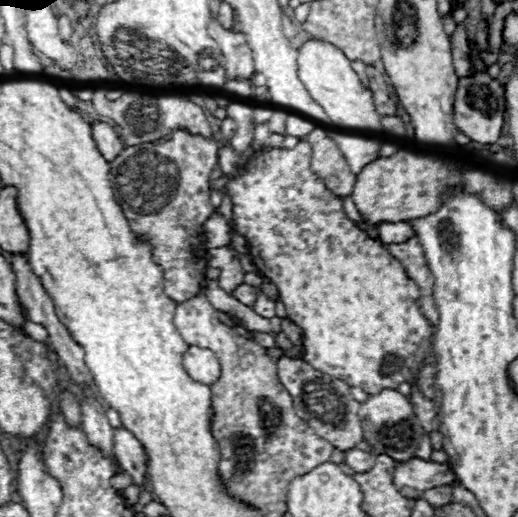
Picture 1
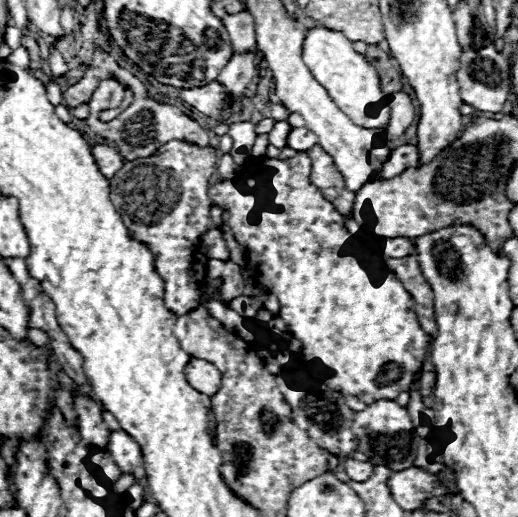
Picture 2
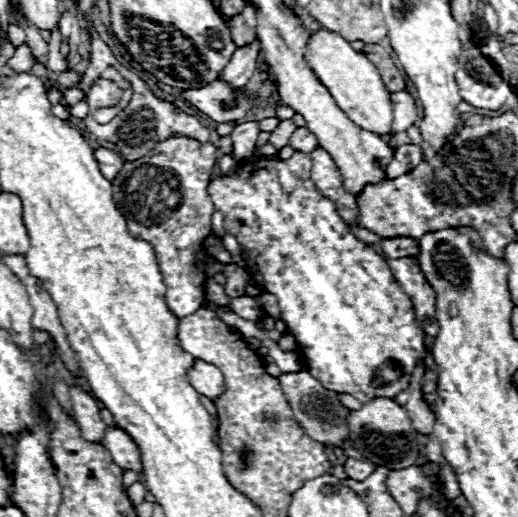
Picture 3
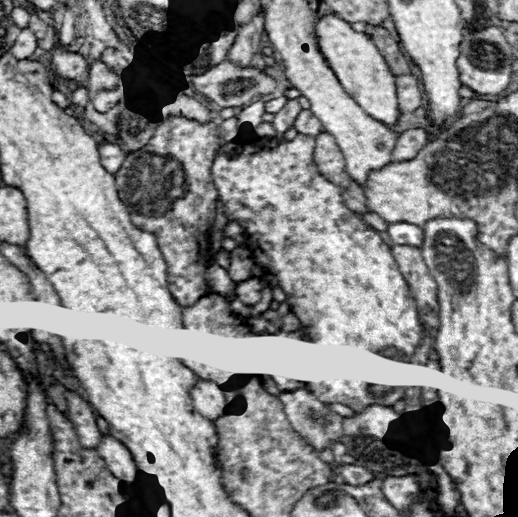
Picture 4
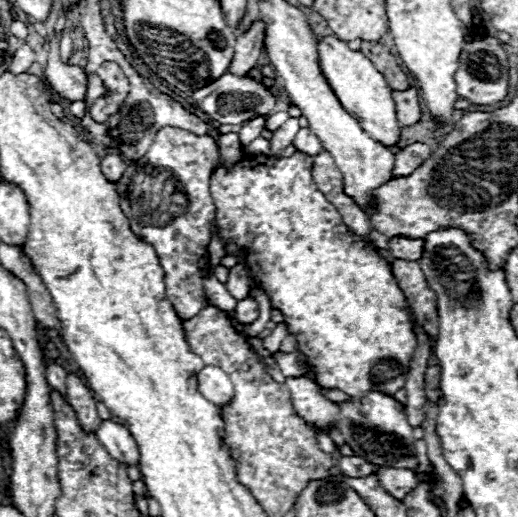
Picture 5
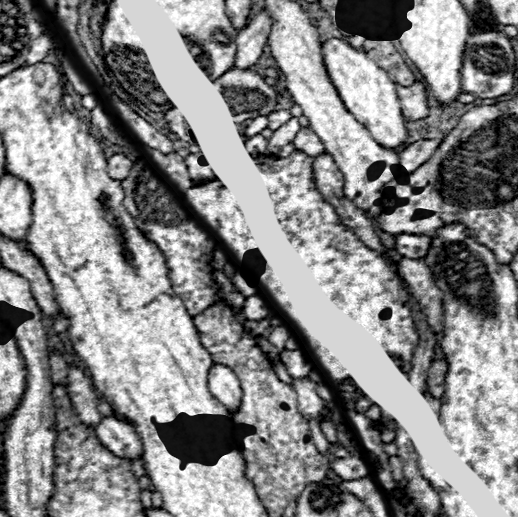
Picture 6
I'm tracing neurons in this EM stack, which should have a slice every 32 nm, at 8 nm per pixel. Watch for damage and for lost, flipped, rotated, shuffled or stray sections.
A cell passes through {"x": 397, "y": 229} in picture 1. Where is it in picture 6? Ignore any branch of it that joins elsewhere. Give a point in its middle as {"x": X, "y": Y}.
{"x": 410, "y": 246}

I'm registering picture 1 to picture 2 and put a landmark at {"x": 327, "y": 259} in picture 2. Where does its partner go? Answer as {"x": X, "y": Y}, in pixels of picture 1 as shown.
{"x": 328, "y": 250}

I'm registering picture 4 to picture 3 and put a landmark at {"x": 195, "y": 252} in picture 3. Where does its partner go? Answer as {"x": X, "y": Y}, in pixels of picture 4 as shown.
{"x": 197, "y": 239}

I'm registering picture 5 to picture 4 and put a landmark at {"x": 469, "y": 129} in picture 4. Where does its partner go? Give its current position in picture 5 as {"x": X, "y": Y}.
{"x": 467, "y": 142}

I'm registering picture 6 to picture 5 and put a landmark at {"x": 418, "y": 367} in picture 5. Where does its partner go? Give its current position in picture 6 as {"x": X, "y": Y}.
{"x": 422, "y": 364}

